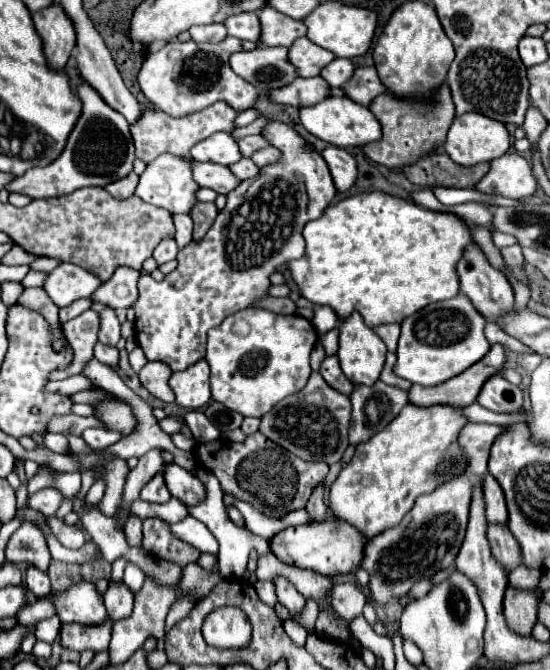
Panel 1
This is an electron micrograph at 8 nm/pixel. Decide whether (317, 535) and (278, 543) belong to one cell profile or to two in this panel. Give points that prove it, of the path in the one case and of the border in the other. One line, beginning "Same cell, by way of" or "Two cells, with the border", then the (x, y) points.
Same cell, by way of (297, 539)

